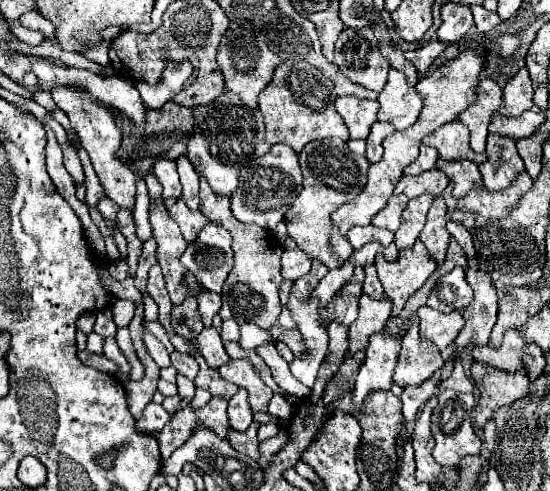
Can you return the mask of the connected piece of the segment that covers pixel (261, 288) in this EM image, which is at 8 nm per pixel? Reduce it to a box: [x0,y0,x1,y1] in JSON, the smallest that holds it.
[200,176,282,338]

